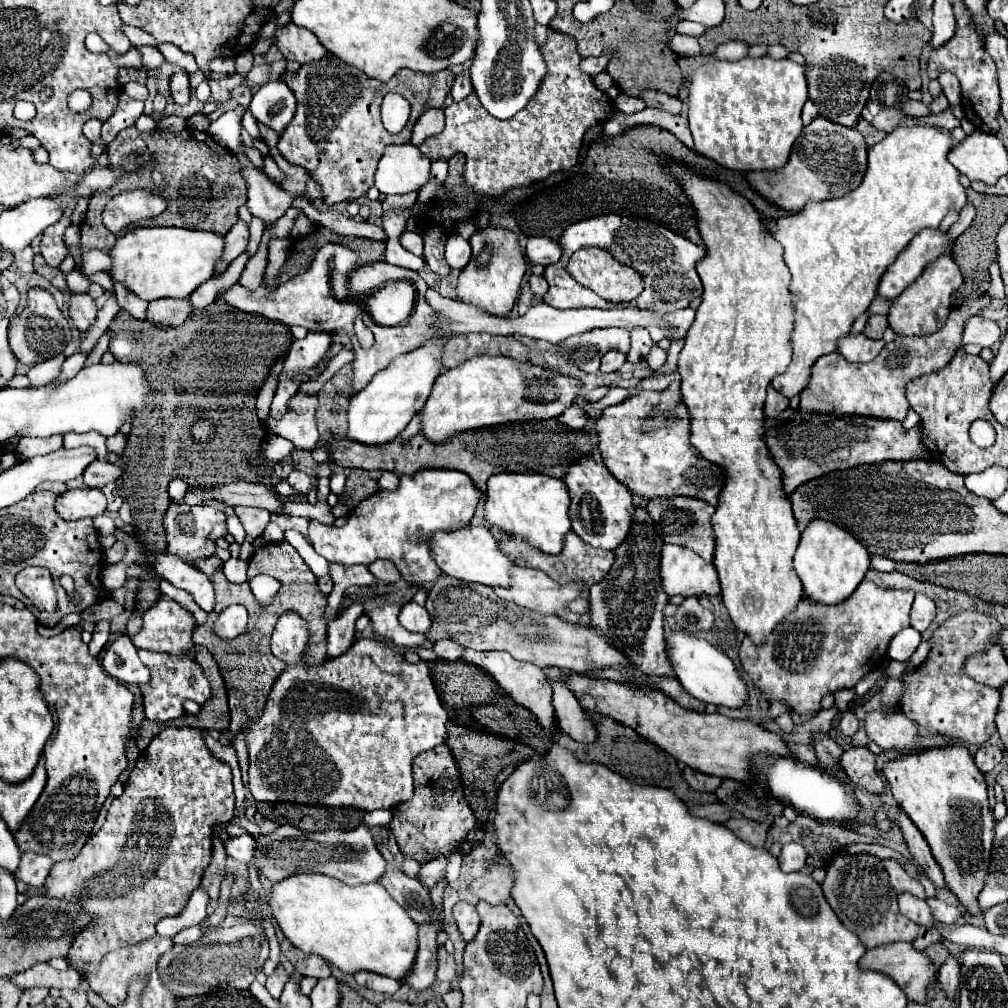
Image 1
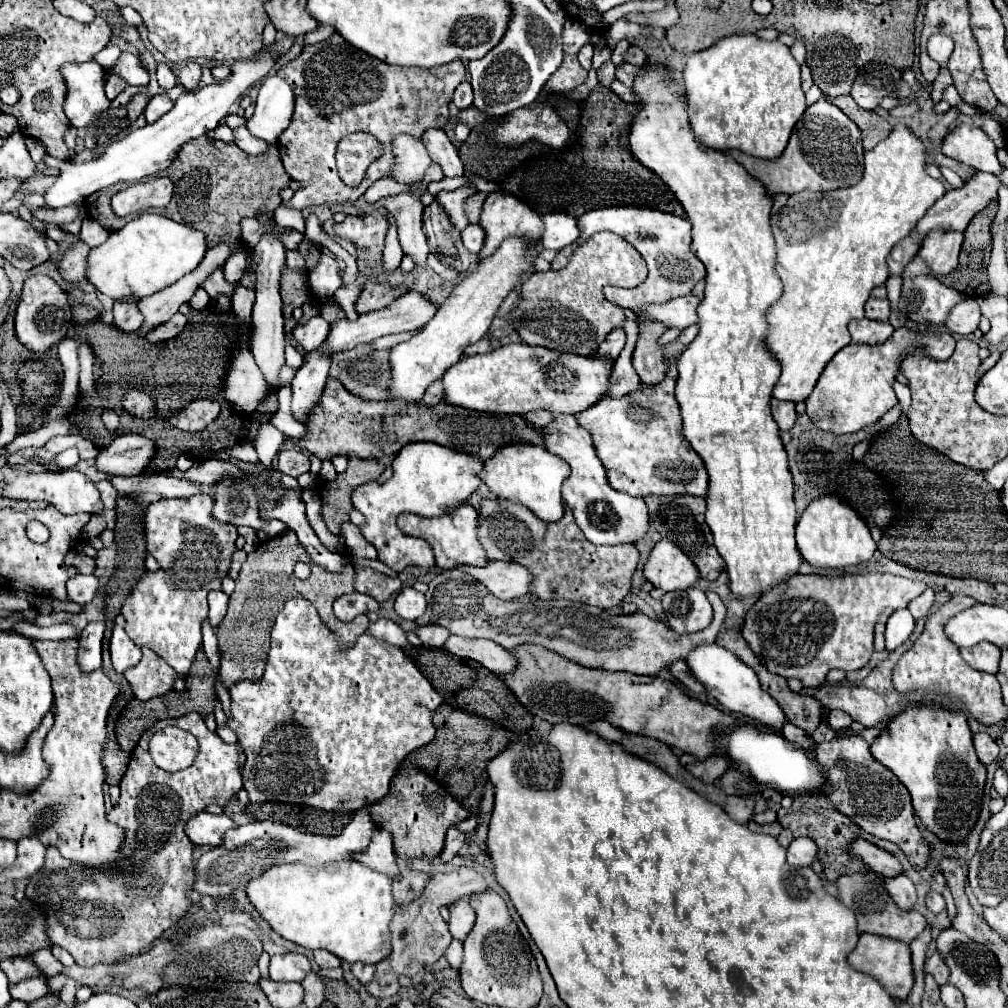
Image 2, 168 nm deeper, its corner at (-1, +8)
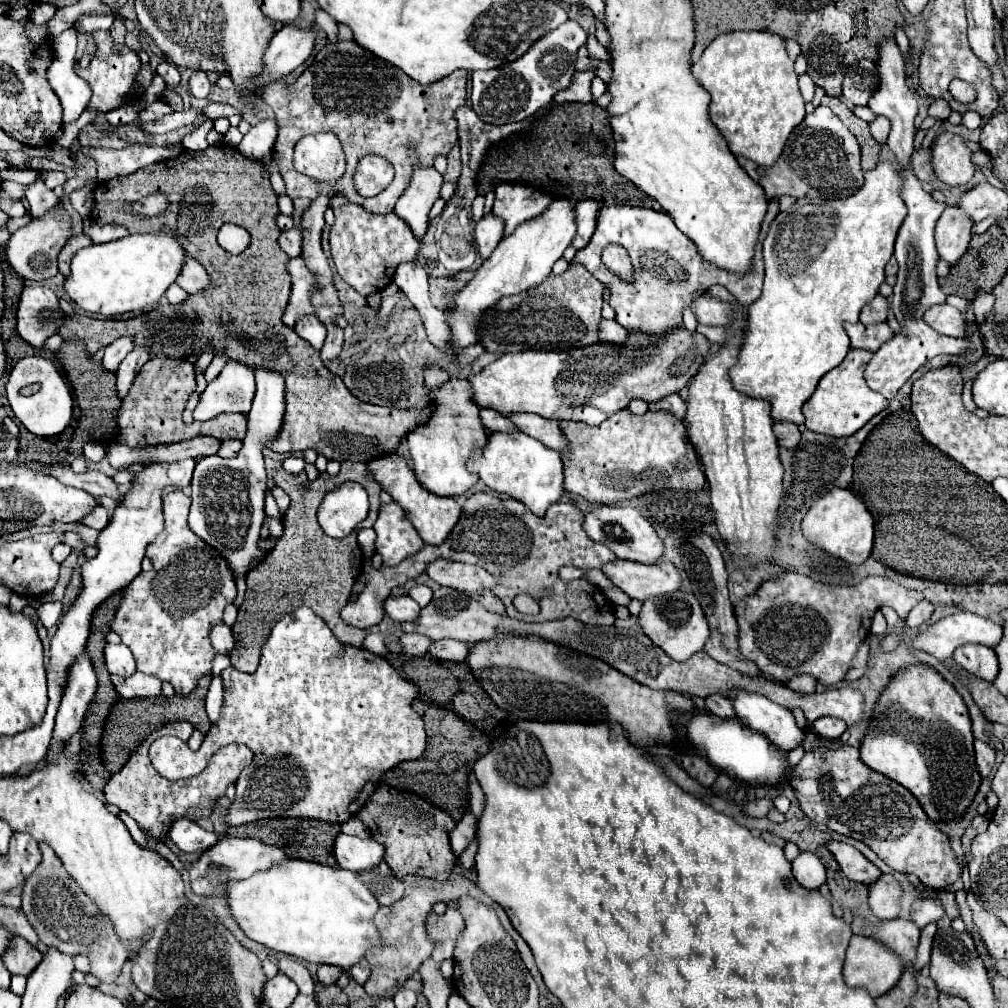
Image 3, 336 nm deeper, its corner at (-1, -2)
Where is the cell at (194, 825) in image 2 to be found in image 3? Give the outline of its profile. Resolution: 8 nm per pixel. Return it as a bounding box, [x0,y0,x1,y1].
[169,819,217,853]

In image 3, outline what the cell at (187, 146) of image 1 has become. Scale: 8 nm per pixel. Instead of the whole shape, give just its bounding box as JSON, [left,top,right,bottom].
[59,143,435,463]

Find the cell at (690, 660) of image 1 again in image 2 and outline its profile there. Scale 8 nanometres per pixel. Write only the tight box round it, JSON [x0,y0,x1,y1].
[687,643,785,731]

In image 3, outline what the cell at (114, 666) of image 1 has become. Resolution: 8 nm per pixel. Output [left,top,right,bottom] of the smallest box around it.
[105,643,137,677]

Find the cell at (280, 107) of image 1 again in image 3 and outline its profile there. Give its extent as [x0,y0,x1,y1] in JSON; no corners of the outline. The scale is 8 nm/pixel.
[237,117,279,159]

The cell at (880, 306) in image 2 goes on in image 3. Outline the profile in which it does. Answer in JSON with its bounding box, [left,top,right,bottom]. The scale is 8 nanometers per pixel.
[861,295,889,325]

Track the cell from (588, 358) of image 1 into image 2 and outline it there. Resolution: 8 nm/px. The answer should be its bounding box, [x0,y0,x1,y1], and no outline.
[507,231,647,355]

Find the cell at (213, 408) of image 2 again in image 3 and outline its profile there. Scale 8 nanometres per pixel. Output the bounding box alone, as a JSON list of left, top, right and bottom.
[119,355,245,447]

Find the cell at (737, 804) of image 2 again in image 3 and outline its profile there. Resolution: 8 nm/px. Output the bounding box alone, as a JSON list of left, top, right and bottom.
[743,799,773,817]

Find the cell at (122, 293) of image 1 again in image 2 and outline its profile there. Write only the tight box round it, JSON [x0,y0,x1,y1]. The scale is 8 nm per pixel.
[113,303,143,333]

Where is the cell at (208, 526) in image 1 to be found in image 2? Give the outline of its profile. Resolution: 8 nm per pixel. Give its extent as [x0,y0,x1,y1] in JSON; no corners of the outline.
[121,493,237,677]

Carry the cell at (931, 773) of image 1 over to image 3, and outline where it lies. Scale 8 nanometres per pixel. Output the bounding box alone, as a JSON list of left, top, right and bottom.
[861,665,981,823]

